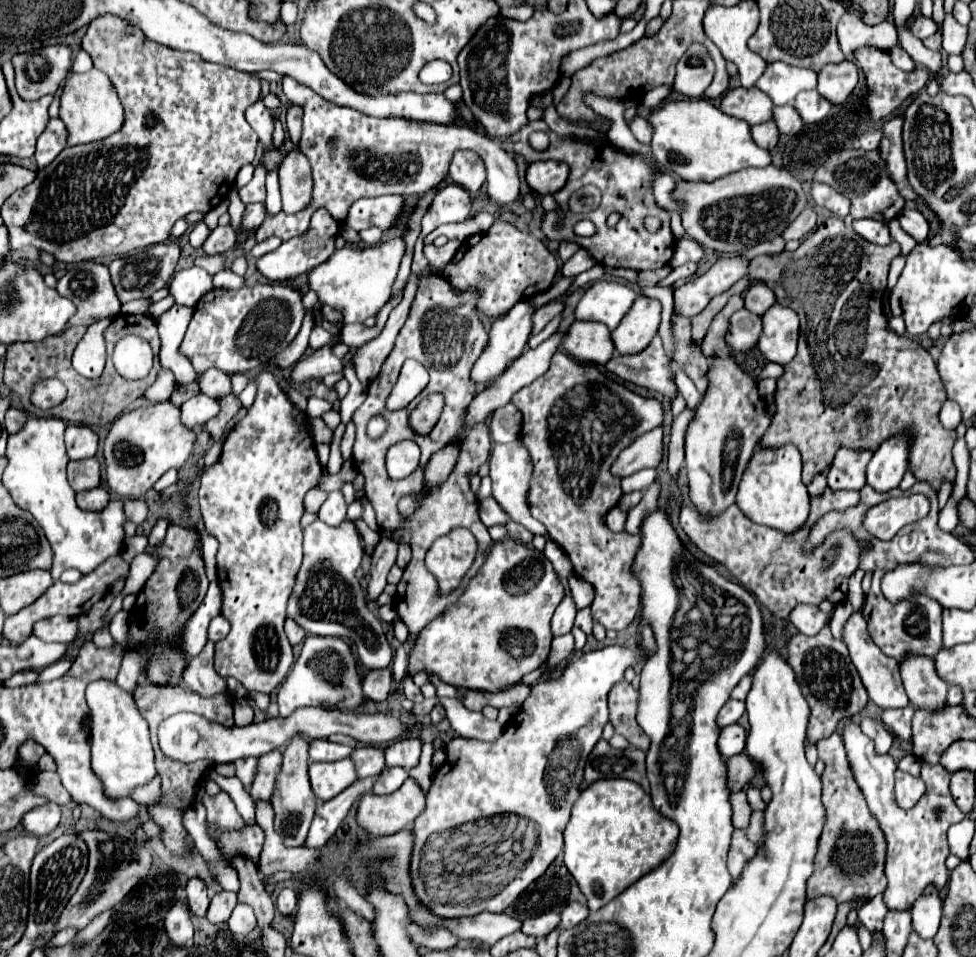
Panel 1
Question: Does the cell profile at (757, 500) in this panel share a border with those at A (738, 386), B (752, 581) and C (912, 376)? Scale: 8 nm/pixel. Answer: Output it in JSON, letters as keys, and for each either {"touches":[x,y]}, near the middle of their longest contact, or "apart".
{"A":{"touches":[744,472]},"B":{"touches":[773,527]},"C":{"touches":[799,454]}}

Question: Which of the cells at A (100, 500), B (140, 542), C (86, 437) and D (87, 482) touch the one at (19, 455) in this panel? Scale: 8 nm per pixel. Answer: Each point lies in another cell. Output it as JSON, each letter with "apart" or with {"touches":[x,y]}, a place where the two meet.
{"A":{"touches":[90,510]},"B":{"touches":[121,547]},"C":{"touches":[65,443]},"D":{"touches":[67,478]}}

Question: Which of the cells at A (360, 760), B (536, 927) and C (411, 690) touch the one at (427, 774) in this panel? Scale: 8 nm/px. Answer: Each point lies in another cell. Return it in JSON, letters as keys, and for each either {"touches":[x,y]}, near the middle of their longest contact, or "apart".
{"A":"apart","B":"apart","C":"apart"}

